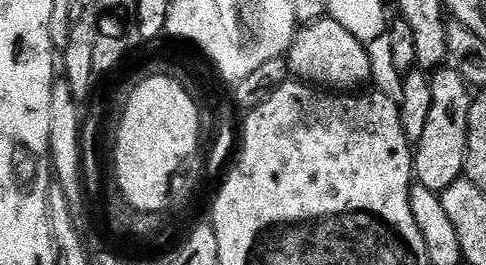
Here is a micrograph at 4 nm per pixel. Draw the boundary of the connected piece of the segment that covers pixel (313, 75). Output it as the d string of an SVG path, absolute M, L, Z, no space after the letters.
M328 16L302 25L293 43L289 46L287 61L289 73L294 79L318 88L328 88L333 92L353 92L369 78L373 66L369 63L366 43L360 42L343 24Z

